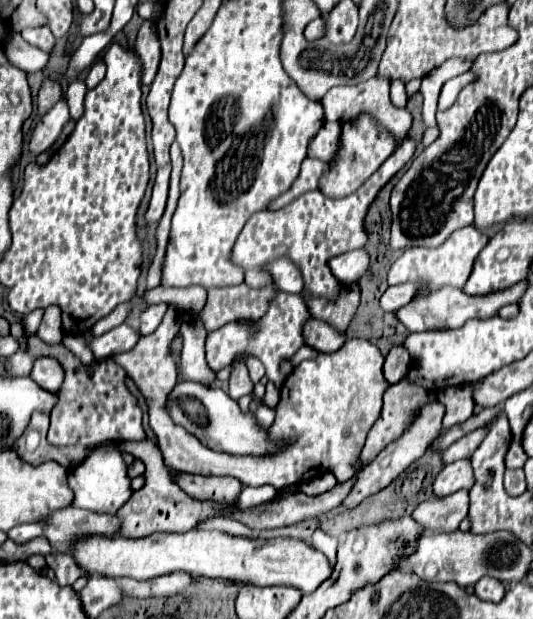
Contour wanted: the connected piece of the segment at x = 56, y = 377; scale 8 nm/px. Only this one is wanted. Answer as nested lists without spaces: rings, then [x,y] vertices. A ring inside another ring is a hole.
[[[41,357],[41,359],[35,361],[31,379],[35,383],[39,383],[39,387],[45,387],[45,391],[57,393],[61,383],[63,383],[63,369],[61,369],[61,365],[55,359]]]

